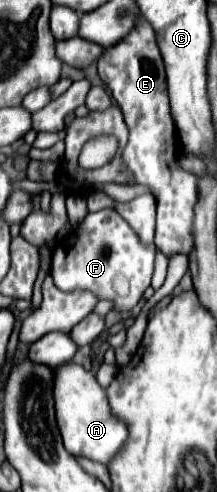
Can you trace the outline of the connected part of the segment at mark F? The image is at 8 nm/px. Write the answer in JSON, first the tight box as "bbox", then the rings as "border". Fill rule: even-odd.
{"bbox":[50,210,156,312],"border":[[[98,210],[84,218],[80,230],[58,242],[52,252],[50,276],[64,292],[88,290],[96,294],[98,300],[110,300],[112,310],[126,312],[140,302],[144,290],[150,286],[154,256],[156,246],[142,244],[136,232],[128,226],[128,222],[122,220],[116,210]]]}

